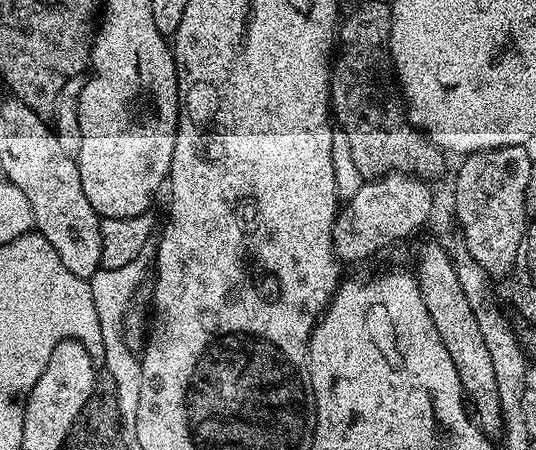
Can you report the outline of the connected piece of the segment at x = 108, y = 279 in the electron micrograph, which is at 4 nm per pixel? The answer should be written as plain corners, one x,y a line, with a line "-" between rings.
152,236
142,247
142,251
134,261
119,268
110,269
101,267
89,280
91,296
94,297
95,309
98,311
99,325
102,328
102,348
104,350
103,366
106,365
111,379
115,384
116,400
124,415
135,422
138,413
139,392
142,389
142,371
139,356
129,349
124,339
124,323
131,310
130,303
141,285
147,271
149,274
151,265
156,257
156,246
159,243
157,236

